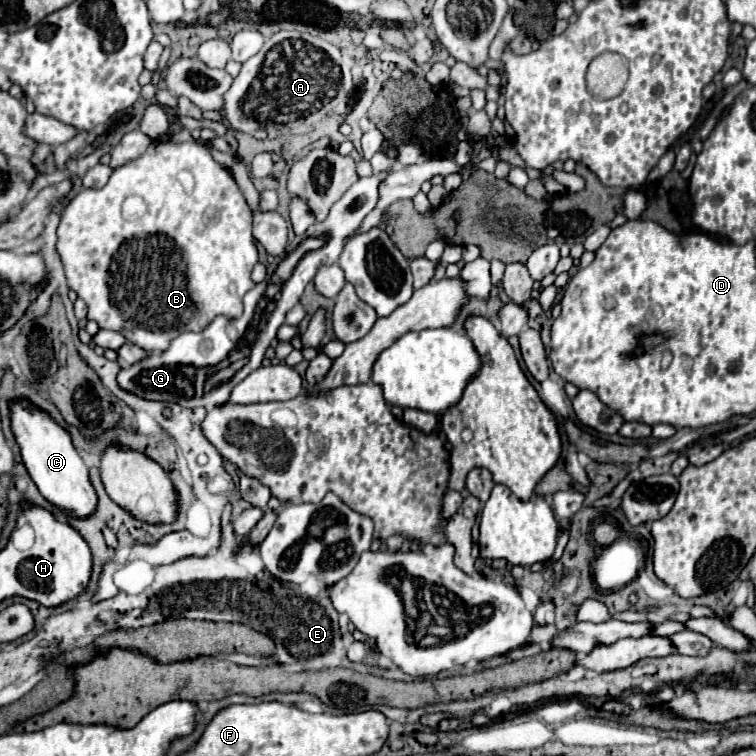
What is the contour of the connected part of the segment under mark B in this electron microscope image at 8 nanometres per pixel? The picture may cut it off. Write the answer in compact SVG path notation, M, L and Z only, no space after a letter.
M158 140L148 146L146 154L142 154L134 162L128 162L126 166L116 168L104 188L82 190L68 202L68 206L62 212L62 222L58 226L58 246L56 248L58 248L58 254L62 258L64 270L66 270L68 286L72 290L76 290L76 294L88 304L88 320L96 320L98 326L104 330L122 332L128 338L128 342L132 342L148 352L164 352L178 334L182 334L186 330L200 332L216 316L226 316L226 318L242 316L244 294L256 286L252 282L250 274L252 274L254 264L258 262L258 248L256 248L256 240L252 236L250 218L252 218L252 210L248 208L238 184L234 182L230 172L210 156L210 152L204 146L200 146L194 140L180 142L180 144Z

